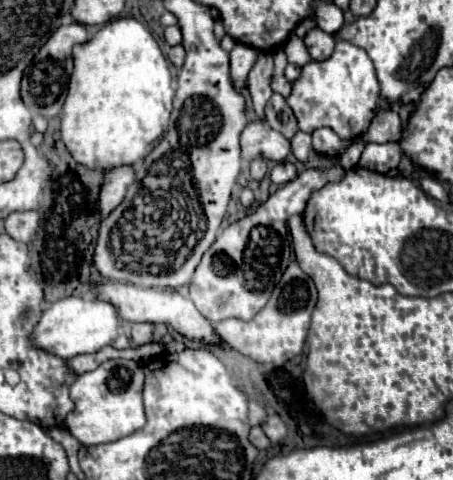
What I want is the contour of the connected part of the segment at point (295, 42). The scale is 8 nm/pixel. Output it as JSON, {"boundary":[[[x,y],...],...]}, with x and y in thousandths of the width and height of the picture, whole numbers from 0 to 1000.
{"boundary":[[[649,69],[640,73],[640,81],[636,81],[631,94],[627,94],[627,110],[631,110],[636,123],[653,123],[653,127],[645,127],[645,131],[662,131],[662,135],[671,131],[667,123],[684,123],[684,110],[680,110],[671,85],[667,85],[662,77],[653,77]]]}

